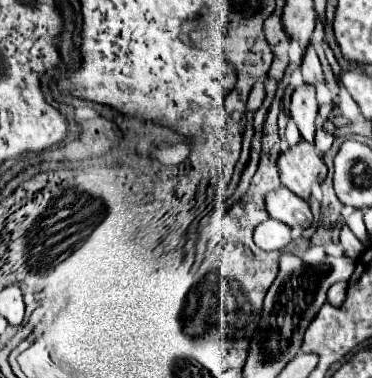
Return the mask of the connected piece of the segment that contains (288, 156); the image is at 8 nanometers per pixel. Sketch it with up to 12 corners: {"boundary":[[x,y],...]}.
{"boundary":[[305,141],[277,159],[281,183],[301,199],[327,177]]}

